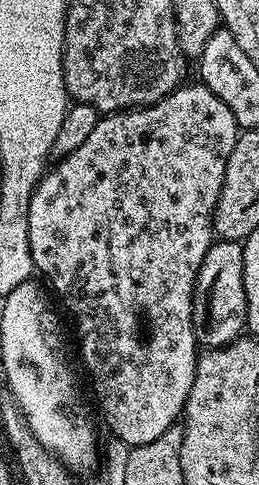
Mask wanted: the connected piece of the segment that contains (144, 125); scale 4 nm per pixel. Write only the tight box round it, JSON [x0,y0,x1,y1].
[27,81,241,448]

